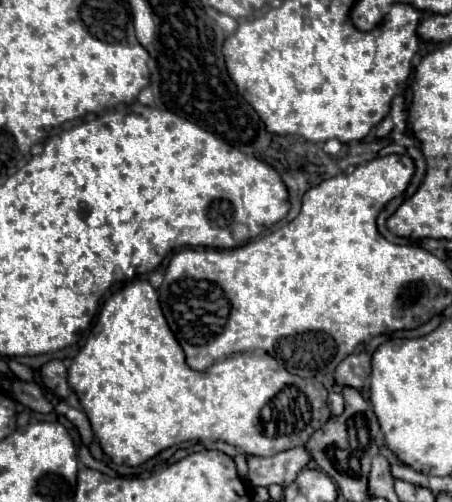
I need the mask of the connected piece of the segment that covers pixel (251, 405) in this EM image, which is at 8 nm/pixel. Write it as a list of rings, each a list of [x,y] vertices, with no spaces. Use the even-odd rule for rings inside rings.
[[[134,280],[106,300],[86,346],[68,370],[68,384],[80,398],[106,456],[110,456],[114,464],[128,466],[140,466],[158,452],[188,440],[224,440],[250,456],[274,456],[282,450],[304,446],[308,438],[330,418],[328,392],[324,384],[316,378],[288,374],[288,370],[268,354],[234,354],[212,364],[206,372],[192,370],[186,364],[182,346],[168,328],[160,310],[158,294],[148,280]],[[270,420],[272,432],[266,430]]]

